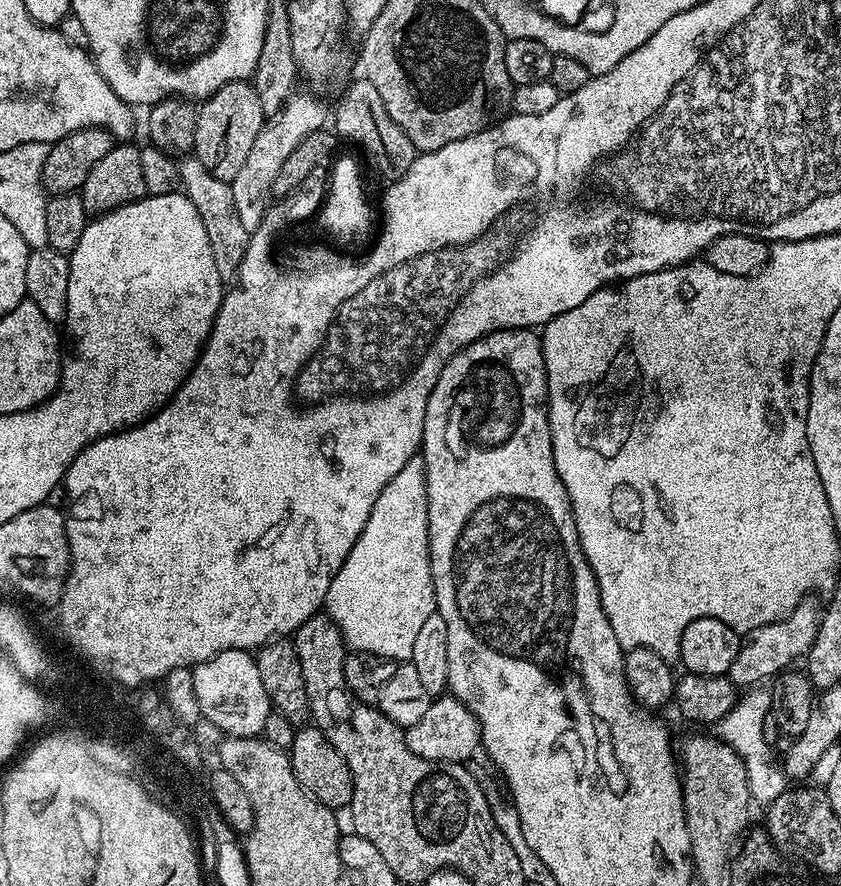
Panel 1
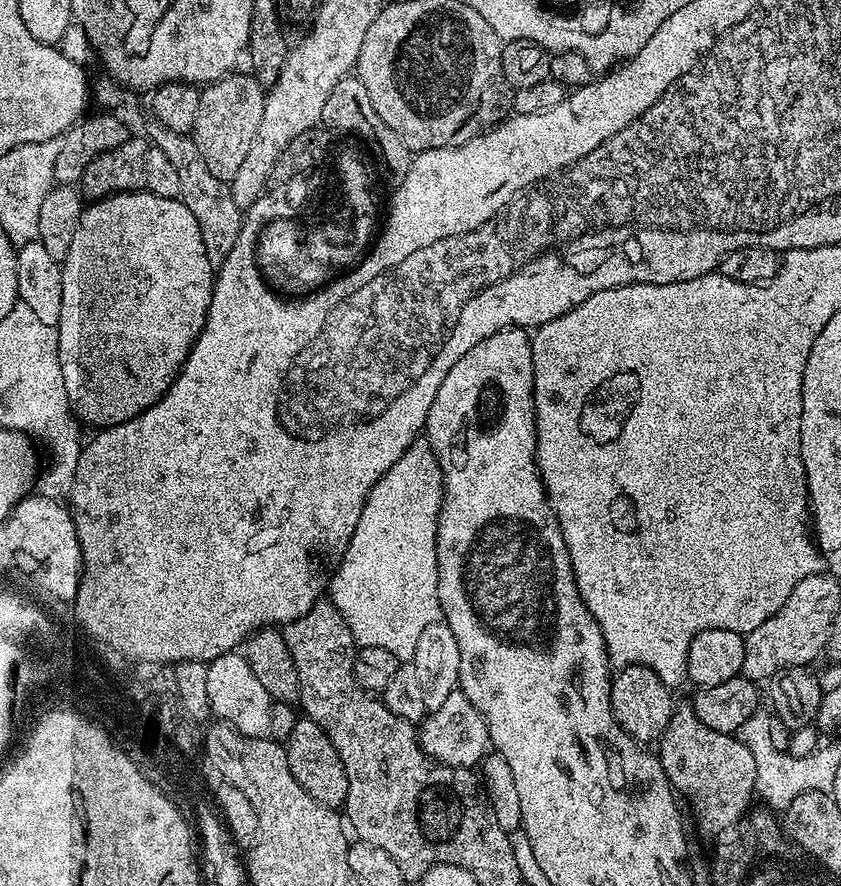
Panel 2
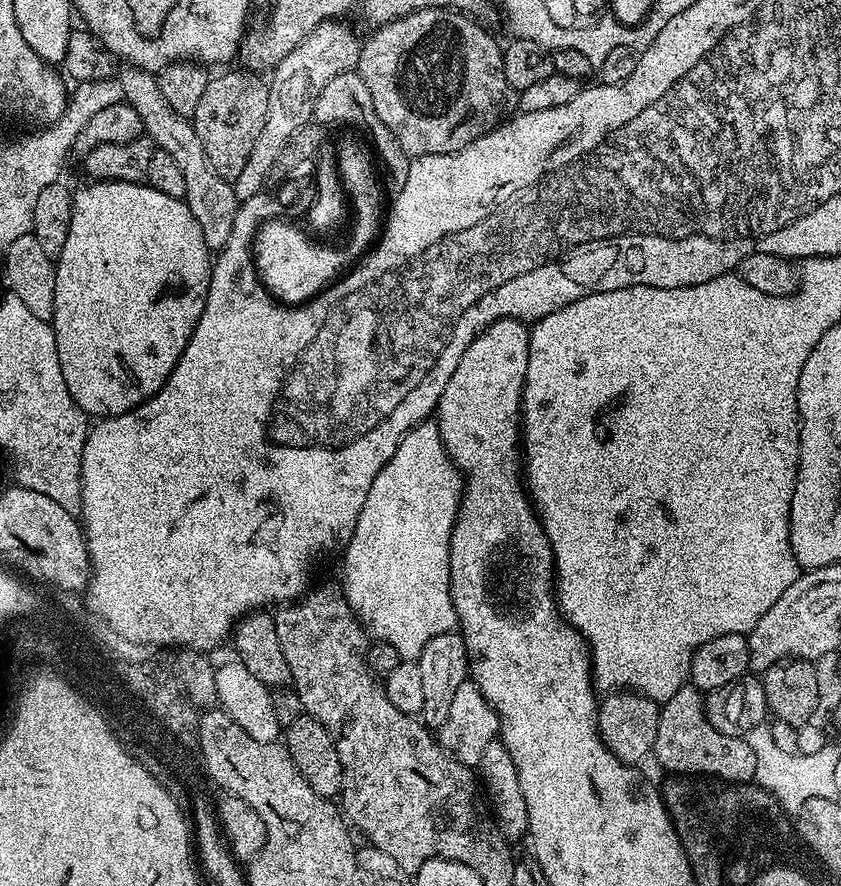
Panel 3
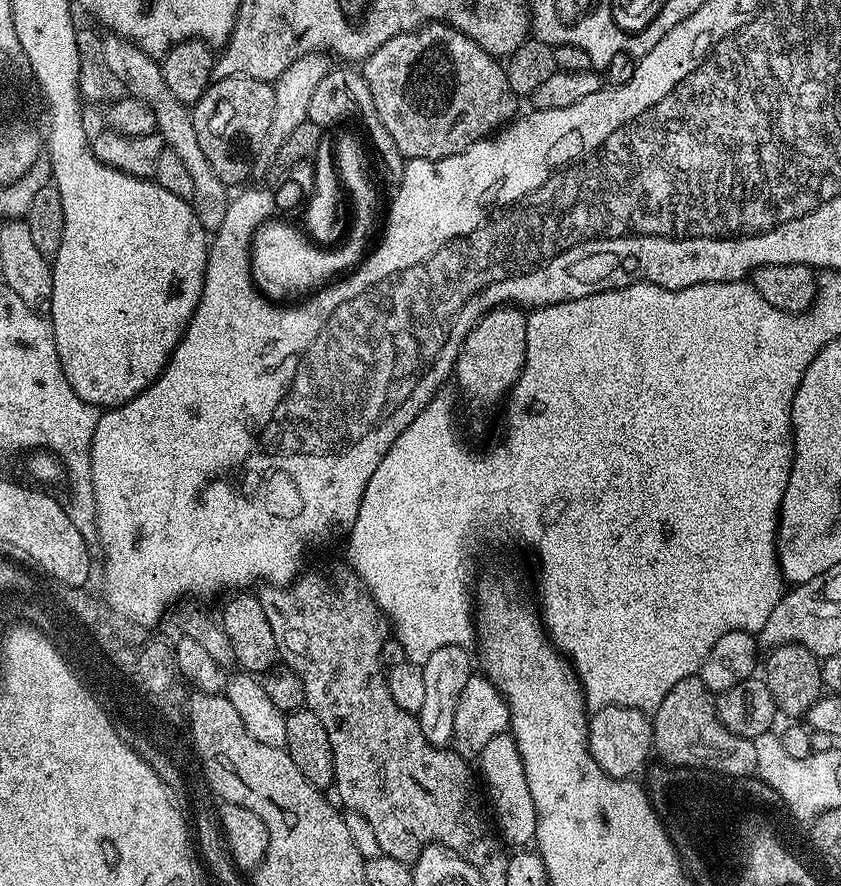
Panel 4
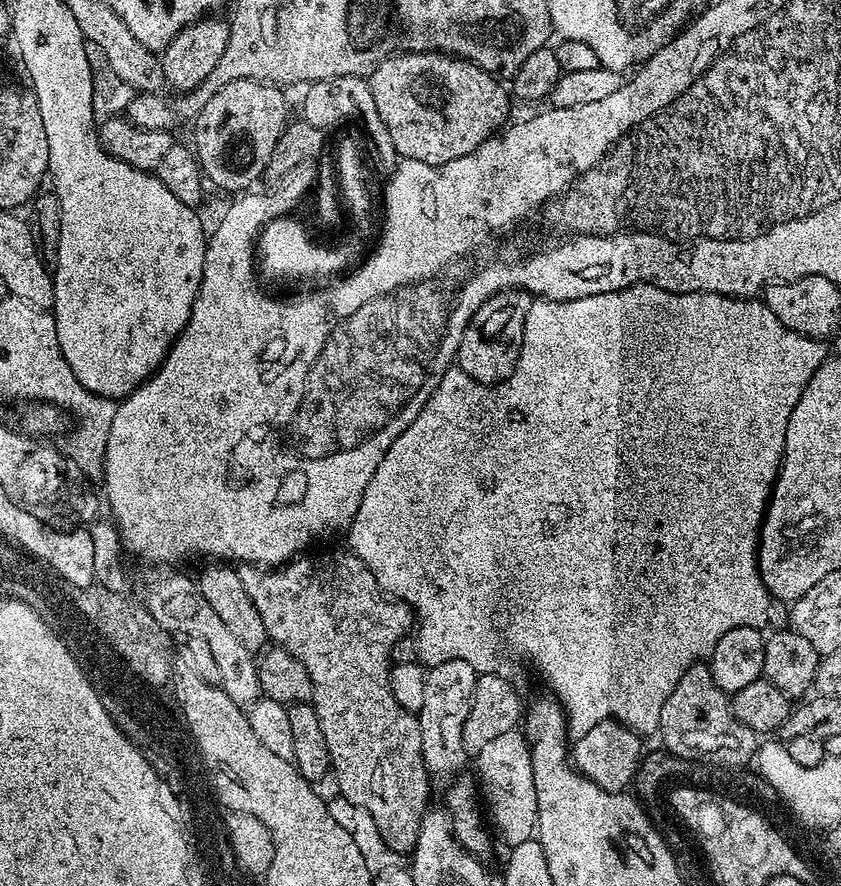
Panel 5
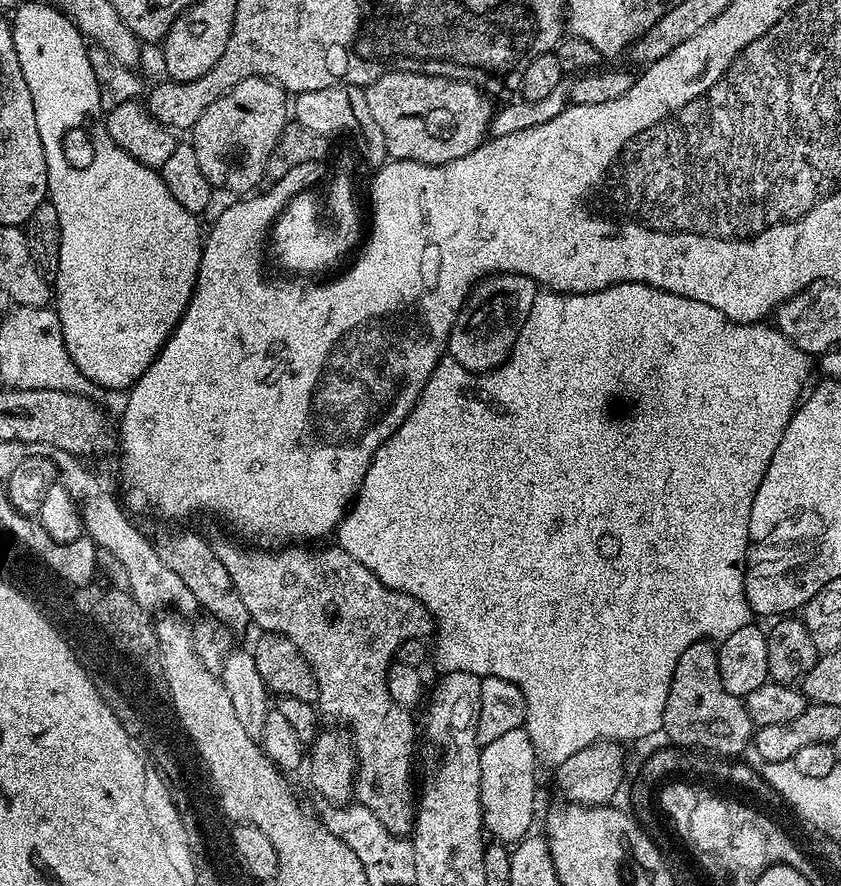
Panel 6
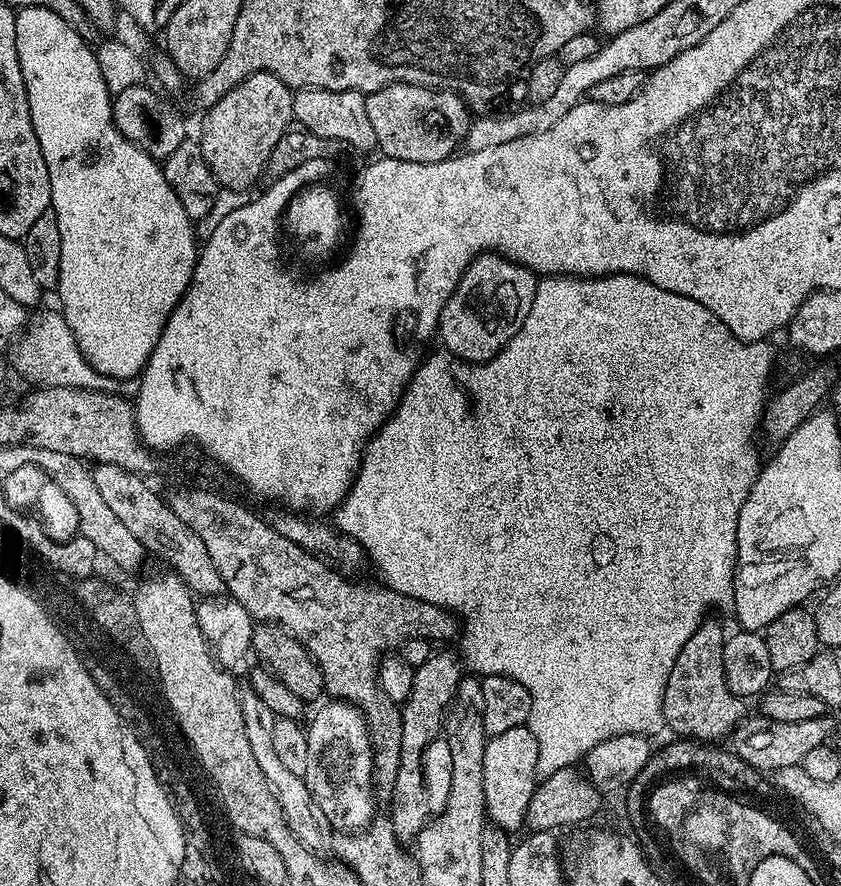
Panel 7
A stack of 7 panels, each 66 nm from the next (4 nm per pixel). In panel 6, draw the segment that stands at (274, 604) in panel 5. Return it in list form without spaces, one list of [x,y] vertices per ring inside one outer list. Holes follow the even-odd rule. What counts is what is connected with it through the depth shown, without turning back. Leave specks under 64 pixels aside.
[[[217,543],[215,550],[218,558],[222,562],[222,566],[226,566],[226,570],[230,573],[230,582],[234,582],[234,590],[238,590],[238,595],[242,597],[242,602],[246,605],[249,621],[251,621],[253,625],[257,624],[257,626],[260,627],[259,631],[261,633],[277,632],[280,636],[290,638],[290,642],[294,642],[294,646],[298,646],[302,658],[306,658],[306,662],[310,662],[310,670],[314,670],[314,678],[318,678],[318,698],[316,699],[316,704],[318,705],[319,711],[323,713],[325,717],[328,715],[330,719],[337,720],[340,724],[345,724],[345,726],[340,726],[346,729],[347,735],[350,737],[352,750],[356,753],[355,799],[363,807],[369,807],[370,810],[374,812],[375,817],[378,818],[378,822],[380,822],[390,834],[401,838],[407,837],[414,827],[412,755],[416,752],[416,724],[412,721],[413,713],[407,708],[398,706],[398,702],[394,702],[394,698],[390,698],[390,694],[388,693],[388,670],[394,663],[398,646],[404,640],[428,638],[433,635],[434,621],[432,612],[426,610],[426,606],[422,606],[422,602],[418,602],[418,598],[414,598],[410,594],[399,592],[393,588],[387,588],[376,575],[370,570],[366,570],[366,566],[362,566],[362,562],[355,560],[346,549],[339,546],[333,546],[333,548],[316,548],[320,546],[284,546],[279,550],[269,550],[264,546],[245,546],[243,543],[240,544]]]

